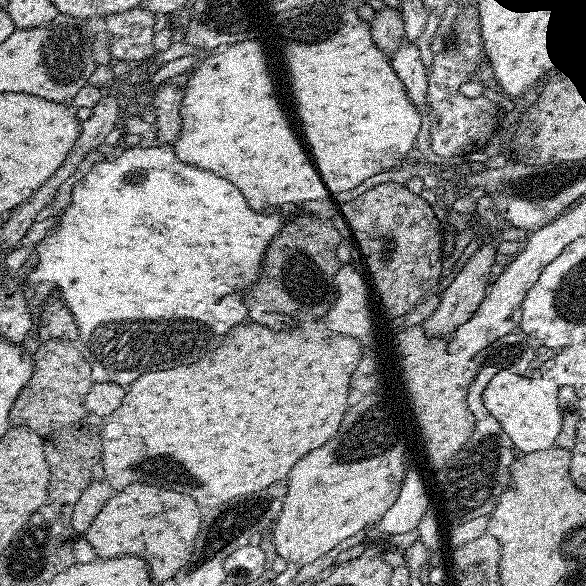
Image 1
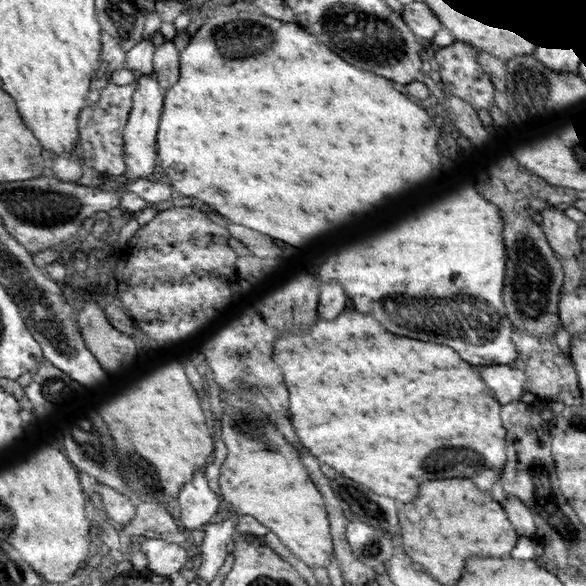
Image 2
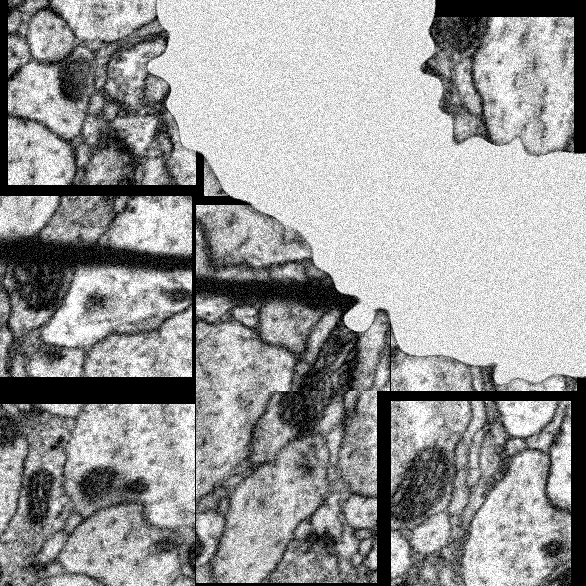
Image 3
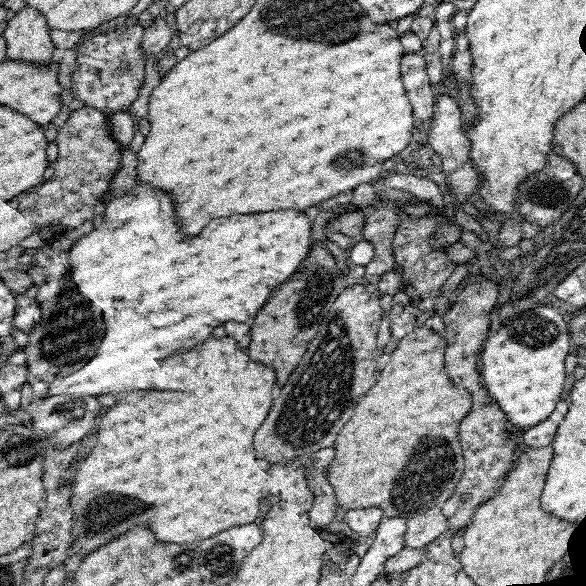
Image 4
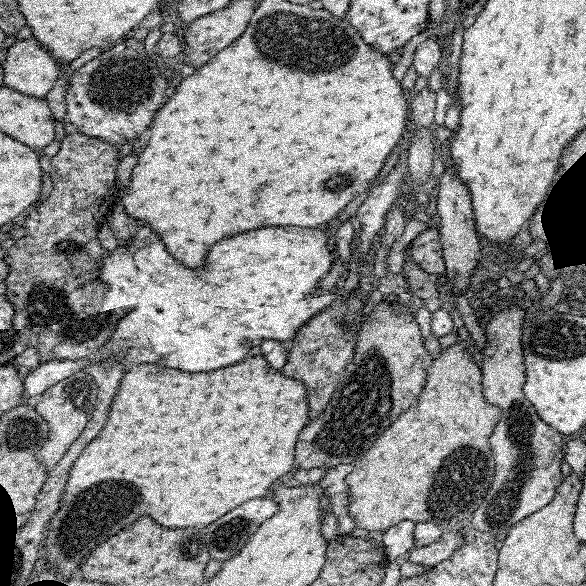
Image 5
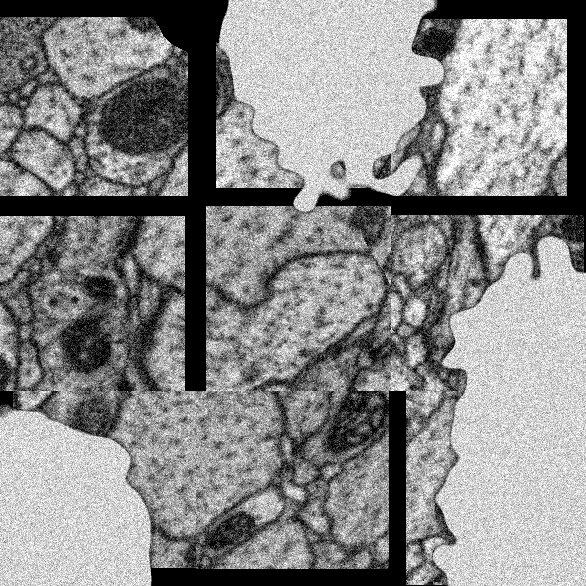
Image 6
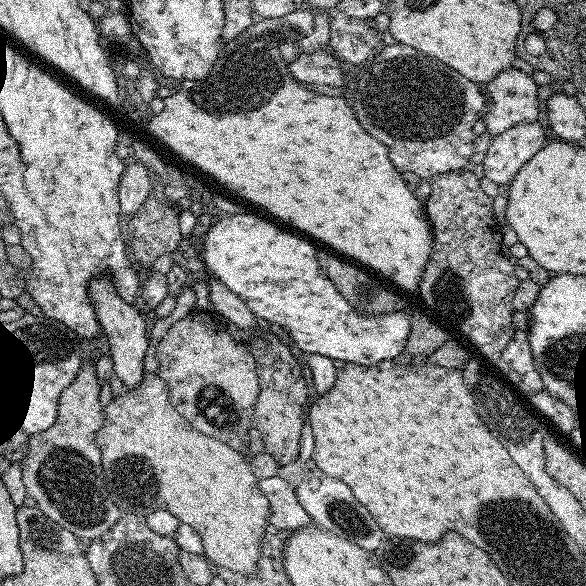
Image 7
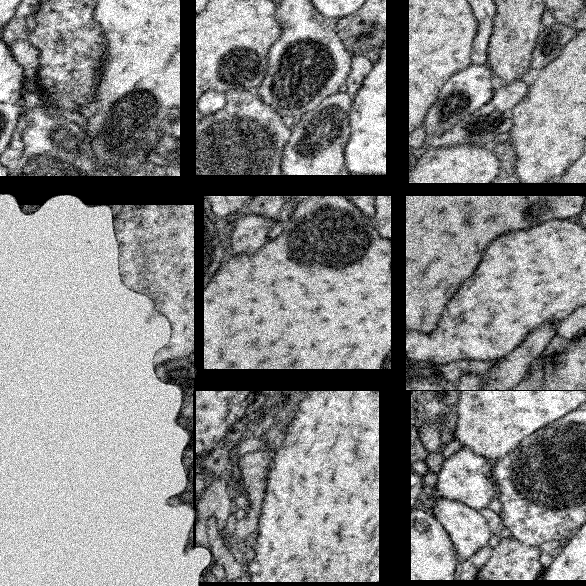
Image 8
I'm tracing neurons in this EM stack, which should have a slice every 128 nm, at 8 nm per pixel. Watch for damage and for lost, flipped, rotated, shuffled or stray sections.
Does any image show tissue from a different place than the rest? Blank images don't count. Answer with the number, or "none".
none

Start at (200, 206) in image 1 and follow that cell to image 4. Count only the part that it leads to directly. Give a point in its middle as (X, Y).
(142, 291)

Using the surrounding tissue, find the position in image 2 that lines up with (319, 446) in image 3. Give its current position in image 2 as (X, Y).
(239, 446)

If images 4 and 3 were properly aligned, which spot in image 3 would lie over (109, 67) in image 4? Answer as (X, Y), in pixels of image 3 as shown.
(132, 84)

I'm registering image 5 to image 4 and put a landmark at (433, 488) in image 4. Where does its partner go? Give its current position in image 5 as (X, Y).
(466, 499)

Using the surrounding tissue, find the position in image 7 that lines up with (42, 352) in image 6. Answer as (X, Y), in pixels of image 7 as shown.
(514, 337)

